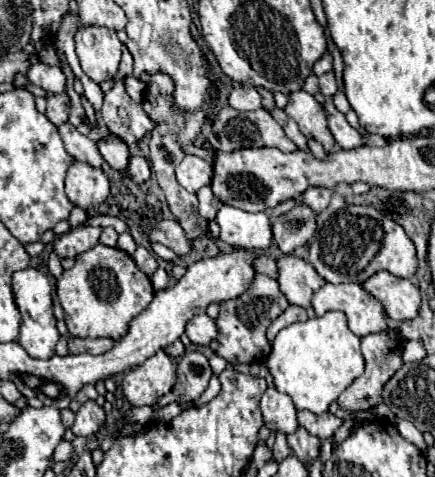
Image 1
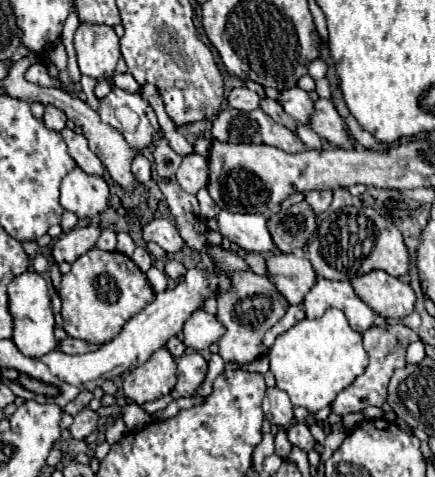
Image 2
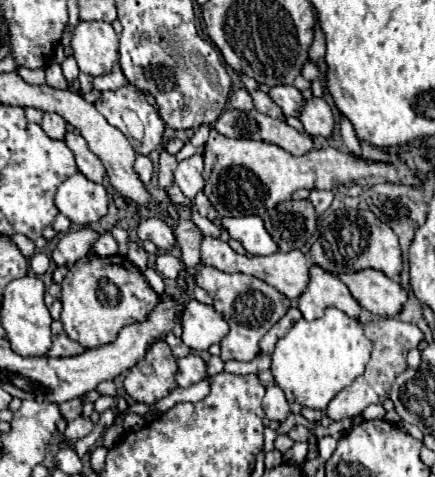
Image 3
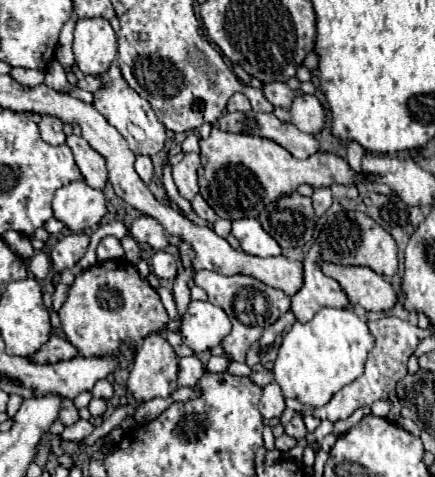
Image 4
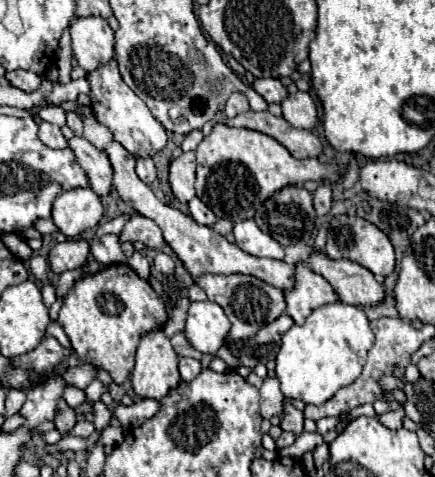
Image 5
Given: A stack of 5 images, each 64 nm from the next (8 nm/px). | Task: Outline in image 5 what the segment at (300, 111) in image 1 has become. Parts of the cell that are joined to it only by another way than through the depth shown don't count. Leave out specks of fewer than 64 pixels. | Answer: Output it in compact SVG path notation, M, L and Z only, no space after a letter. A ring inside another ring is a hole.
M258 78L254 82L254 90L260 92L266 102L274 102L274 104L280 104L288 96L288 88L280 80L260 80Z

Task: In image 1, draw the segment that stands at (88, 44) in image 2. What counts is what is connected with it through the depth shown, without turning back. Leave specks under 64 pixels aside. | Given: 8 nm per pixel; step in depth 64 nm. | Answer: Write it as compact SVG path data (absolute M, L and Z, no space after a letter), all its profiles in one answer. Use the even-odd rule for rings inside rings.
M80 26L76 32L76 52L82 70L98 84L114 80L122 56L122 42L116 32L100 26Z

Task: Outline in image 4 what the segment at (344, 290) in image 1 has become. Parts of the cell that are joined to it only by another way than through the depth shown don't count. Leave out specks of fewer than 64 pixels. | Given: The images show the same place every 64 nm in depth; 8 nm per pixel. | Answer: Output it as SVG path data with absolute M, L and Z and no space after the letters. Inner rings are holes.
M317 239L304 260L304 286L300 288L300 292L296 292L296 296L290 298L292 312L296 312L296 318L300 322L312 320L314 314L320 312L324 306L352 308L342 286L320 270L319 257L320 241Z

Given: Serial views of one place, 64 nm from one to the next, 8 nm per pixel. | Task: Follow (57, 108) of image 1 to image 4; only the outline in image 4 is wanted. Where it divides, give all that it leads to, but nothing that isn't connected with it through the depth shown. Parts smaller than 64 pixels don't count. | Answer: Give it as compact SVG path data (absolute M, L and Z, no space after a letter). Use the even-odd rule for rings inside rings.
M42 116L42 122L38 124L40 126L40 134L42 138L48 142L48 144L64 144L66 136L64 136L64 130L62 130L62 120L56 118L56 116Z

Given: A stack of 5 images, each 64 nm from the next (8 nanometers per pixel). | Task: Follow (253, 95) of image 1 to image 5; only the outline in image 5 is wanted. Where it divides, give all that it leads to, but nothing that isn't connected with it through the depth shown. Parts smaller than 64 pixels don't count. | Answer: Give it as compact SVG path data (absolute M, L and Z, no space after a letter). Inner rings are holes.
M234 92L234 94L228 98L228 102L226 102L224 114L226 114L228 118L232 118L232 116L236 116L236 114L240 114L240 112L248 112L248 110L250 110L250 106L248 106L246 96L240 94L240 92Z

